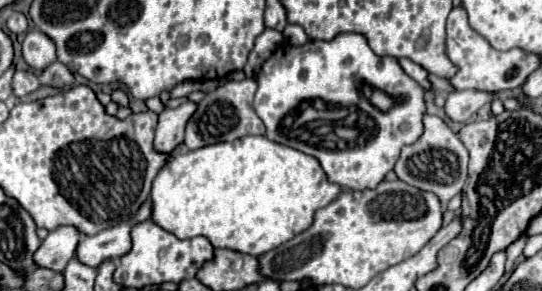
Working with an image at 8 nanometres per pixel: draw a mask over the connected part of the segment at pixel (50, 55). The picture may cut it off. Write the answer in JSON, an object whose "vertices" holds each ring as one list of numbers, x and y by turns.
{"vertices":[[28,31,22,41,22,57,32,69,42,71,56,61,56,47,42,31]]}

